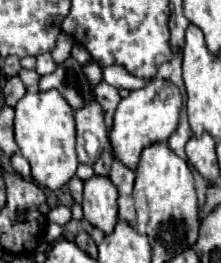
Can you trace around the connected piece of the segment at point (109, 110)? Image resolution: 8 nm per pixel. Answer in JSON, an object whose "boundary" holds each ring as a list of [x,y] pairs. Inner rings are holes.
{"boundary":[[[100,82],[96,86],[96,100],[102,104],[104,108],[104,120],[106,120],[106,128],[110,130],[112,128],[112,120],[114,120],[114,110],[120,102],[120,94],[114,86],[106,84],[106,82]]]}

